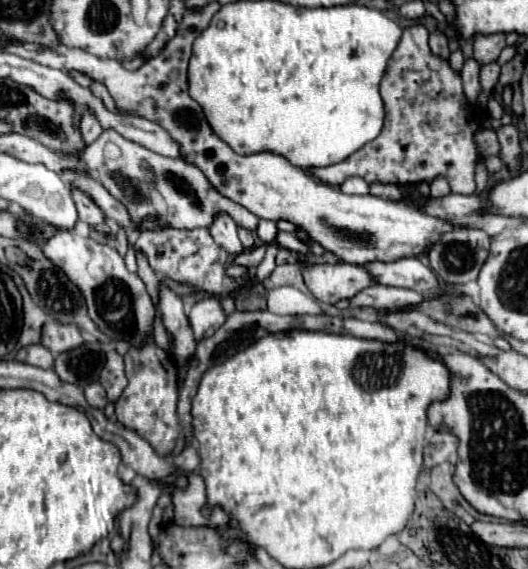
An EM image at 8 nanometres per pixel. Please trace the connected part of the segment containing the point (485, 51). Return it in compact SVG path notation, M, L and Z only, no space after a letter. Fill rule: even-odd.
M501 33L477 35L475 43L473 43L473 59L477 59L477 63L481 63L481 65L493 63L493 61L497 61L503 47L505 47L505 35L501 35Z

